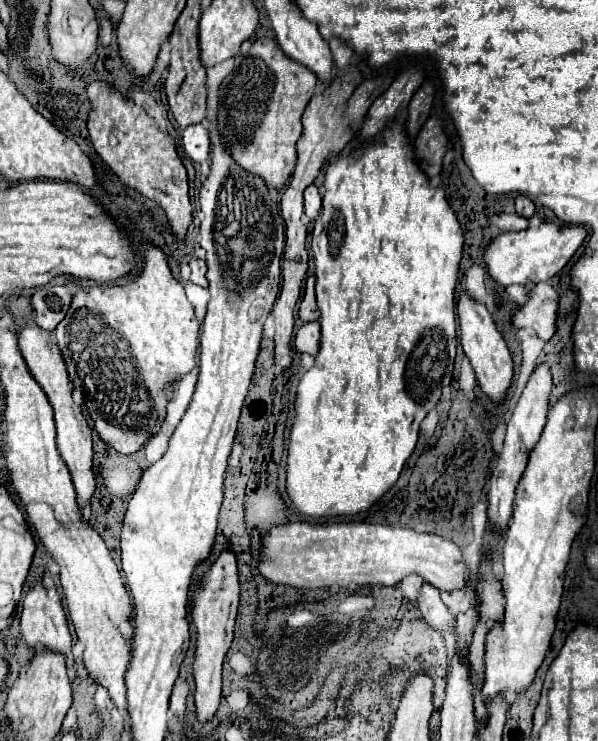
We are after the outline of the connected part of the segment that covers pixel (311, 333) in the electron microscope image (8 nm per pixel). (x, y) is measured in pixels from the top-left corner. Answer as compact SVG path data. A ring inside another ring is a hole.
M311 321L311 323L303 323L299 327L299 331L295 333L295 349L299 353L309 353L309 355L315 355L317 349L319 349L319 335L321 335L321 327L317 321Z

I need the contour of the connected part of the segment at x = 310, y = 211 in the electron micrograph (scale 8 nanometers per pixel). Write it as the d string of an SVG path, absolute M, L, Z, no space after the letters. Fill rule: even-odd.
M309 185L305 189L305 215L315 221L315 217L321 213L321 195L315 185Z

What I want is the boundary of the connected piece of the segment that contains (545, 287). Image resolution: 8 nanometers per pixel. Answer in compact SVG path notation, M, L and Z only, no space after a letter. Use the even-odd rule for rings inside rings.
M539 283L539 285L535 285L533 291L527 293L527 301L523 305L519 305L515 315L511 317L511 323L517 329L525 329L525 327L533 329L539 339L547 341L555 333L555 315L557 315L557 293L549 283Z

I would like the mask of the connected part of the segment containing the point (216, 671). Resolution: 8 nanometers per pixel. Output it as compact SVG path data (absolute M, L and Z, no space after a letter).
M225 549L209 565L199 585L191 593L191 621L197 631L197 645L193 655L193 681L195 681L195 715L199 723L207 723L215 717L221 699L221 665L223 657L233 641L233 625L239 605L239 583L237 583L237 555Z

